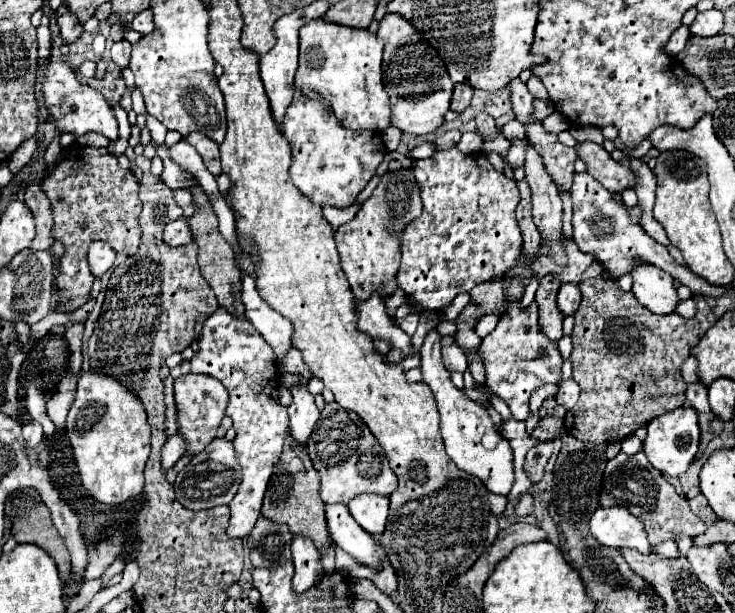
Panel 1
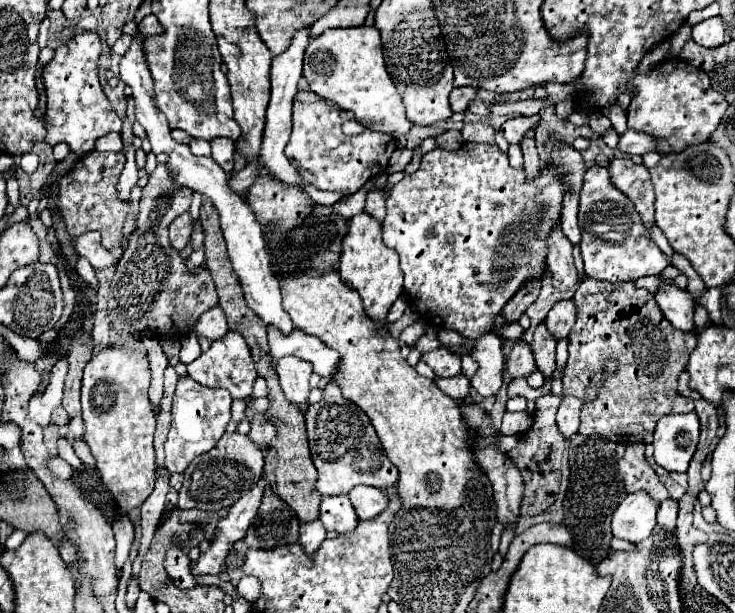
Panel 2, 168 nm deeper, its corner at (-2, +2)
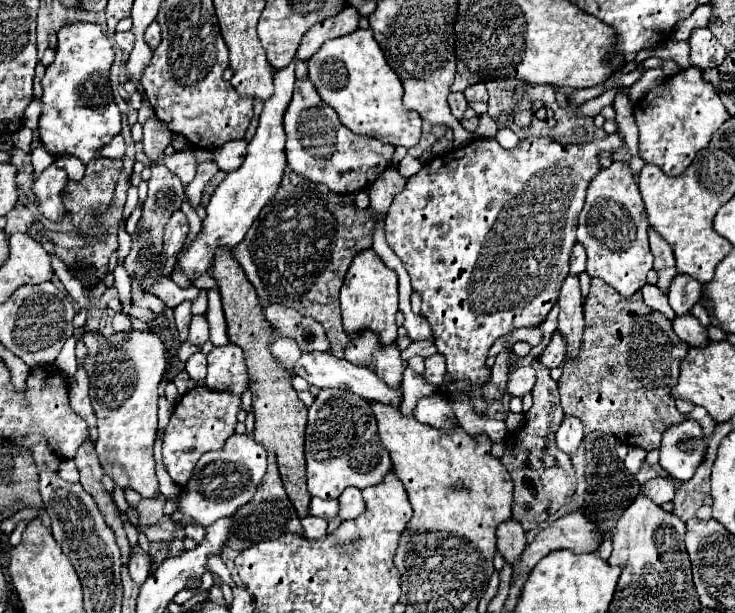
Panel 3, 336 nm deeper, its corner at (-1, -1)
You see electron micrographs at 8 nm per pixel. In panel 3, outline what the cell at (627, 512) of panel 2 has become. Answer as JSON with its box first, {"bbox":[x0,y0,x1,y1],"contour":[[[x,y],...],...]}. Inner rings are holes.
{"bbox":[644,476,676,504],"contour":[[[658,476],[658,478],[652,478],[644,484],[644,492],[646,496],[650,496],[656,504],[662,504],[662,502],[670,502],[676,494],[676,486],[674,486],[674,480],[668,478],[668,476]]]}

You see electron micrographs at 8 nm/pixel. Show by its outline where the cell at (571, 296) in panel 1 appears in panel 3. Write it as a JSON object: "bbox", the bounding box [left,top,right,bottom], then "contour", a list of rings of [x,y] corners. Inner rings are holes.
{"bbox":[540,332,566,370],"contour":[[[556,332],[556,334],[552,336],[550,346],[548,346],[548,348],[544,350],[544,354],[540,356],[540,362],[542,362],[548,370],[552,370],[552,368],[562,366],[564,358],[566,358],[566,344],[562,344],[562,338],[560,338],[558,332]]]}

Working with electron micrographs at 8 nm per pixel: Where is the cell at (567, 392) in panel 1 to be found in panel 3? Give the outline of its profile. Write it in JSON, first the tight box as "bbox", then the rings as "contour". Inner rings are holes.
{"bbox":[556,416,584,456],"contour":[[[570,416],[570,418],[564,418],[564,422],[560,424],[560,428],[556,432],[556,446],[562,452],[566,452],[568,456],[574,456],[582,438],[584,438],[582,424]]]}

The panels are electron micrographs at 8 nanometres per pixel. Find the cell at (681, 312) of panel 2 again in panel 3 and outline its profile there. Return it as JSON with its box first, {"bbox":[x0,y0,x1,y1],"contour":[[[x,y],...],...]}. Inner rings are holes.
{"bbox":[672,314,710,348],"contour":[[[692,314],[676,316],[672,324],[674,324],[674,332],[676,332],[684,342],[688,342],[690,346],[700,348],[700,346],[708,346],[708,344],[710,344],[710,338],[708,338],[706,328],[704,328],[704,326],[698,322],[698,318],[694,318]]]}

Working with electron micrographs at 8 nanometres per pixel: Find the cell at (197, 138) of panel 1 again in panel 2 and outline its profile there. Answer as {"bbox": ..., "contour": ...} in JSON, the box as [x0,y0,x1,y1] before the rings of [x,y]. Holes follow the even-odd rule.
{"bbox":[211,137,235,173],"contour":[[[217,137],[217,139],[211,141],[211,149],[213,149],[211,157],[213,157],[215,163],[221,165],[221,169],[225,173],[229,173],[233,169],[233,143],[235,141],[223,139],[223,137]]]}

